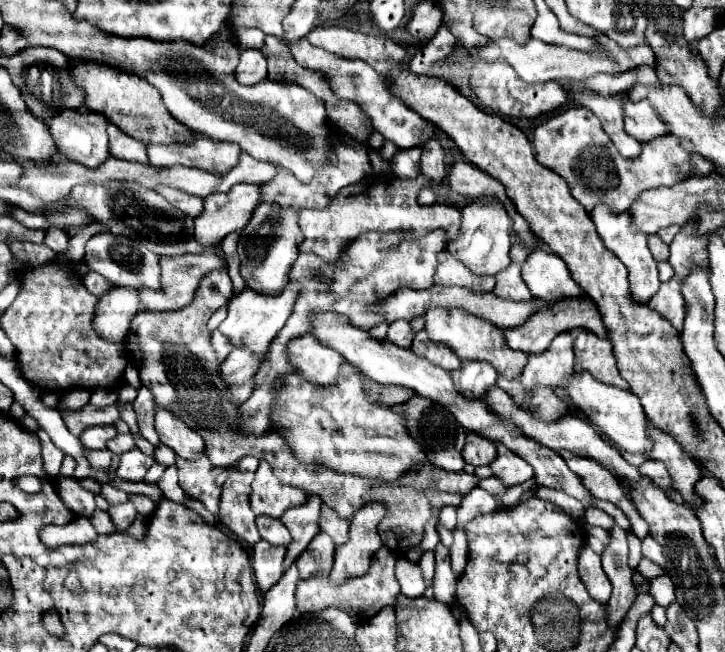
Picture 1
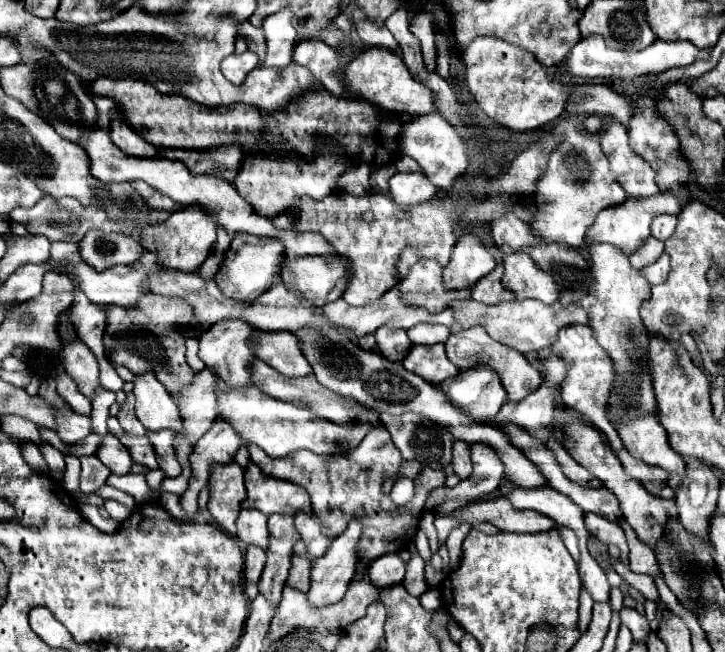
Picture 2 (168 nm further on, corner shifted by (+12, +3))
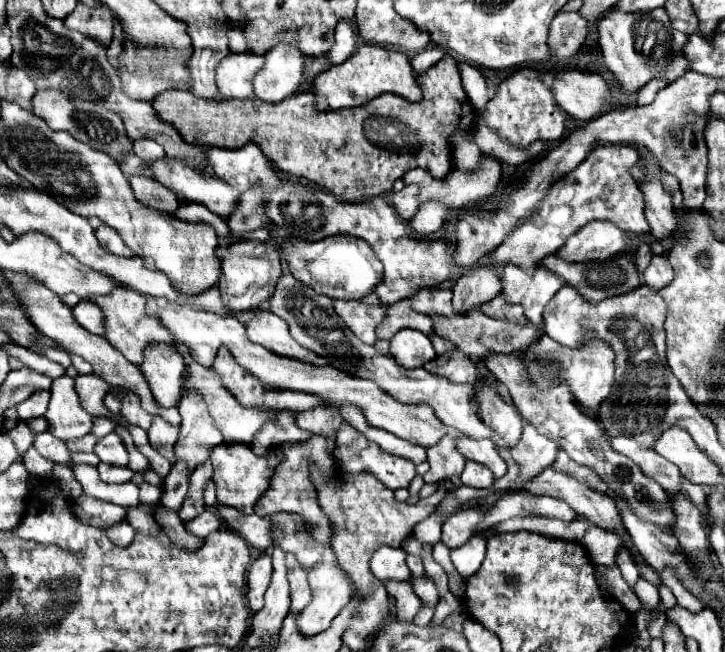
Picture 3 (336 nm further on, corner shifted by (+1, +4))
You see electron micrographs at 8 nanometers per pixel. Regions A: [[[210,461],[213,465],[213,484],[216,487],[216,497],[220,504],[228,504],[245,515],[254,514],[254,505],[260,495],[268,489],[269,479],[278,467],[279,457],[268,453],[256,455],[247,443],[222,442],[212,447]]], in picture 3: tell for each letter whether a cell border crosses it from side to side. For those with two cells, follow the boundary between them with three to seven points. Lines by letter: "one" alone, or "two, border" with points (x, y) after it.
A: one

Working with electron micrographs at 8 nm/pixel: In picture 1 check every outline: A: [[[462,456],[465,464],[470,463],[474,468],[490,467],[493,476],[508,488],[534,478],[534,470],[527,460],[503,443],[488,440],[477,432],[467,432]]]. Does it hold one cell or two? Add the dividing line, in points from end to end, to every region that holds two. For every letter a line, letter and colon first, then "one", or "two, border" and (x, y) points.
A: two, border (495, 442), (495, 457), (492, 462), (486, 465)

